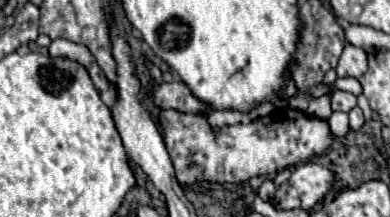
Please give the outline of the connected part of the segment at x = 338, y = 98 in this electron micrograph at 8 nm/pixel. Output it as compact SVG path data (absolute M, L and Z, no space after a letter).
M336 90L332 94L332 110L342 110L342 112L350 112L356 106L356 96L350 92L342 92Z

